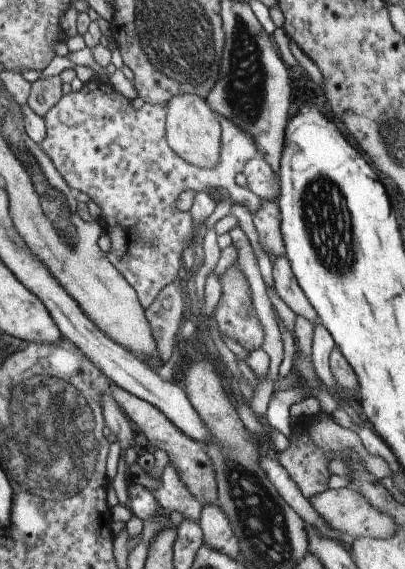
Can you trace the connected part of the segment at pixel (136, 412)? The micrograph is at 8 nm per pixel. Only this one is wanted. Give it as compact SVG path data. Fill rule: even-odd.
M110 381L109 392L114 397L114 401L118 403L120 411L131 421L136 432L144 433L148 447L152 450L164 450L168 455L169 462L178 471L180 481L190 491L190 495L194 495L194 499L198 503L202 503L203 506L216 505L218 503L216 475L214 475L212 461L206 453L205 444L194 441L191 437L182 433L159 409L136 397L136 395L128 393L128 390L118 387L112 381Z

